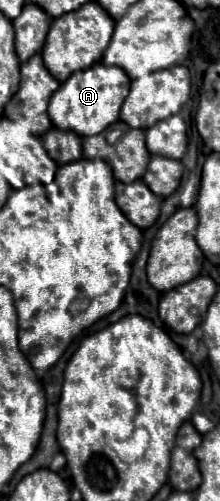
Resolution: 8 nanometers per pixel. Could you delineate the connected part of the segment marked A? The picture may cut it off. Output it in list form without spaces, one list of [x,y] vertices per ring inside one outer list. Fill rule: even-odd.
[[[94,64],[88,70],[72,74],[66,82],[60,84],[60,90],[56,90],[48,106],[48,116],[60,130],[70,130],[78,136],[100,134],[120,118],[120,106],[128,96],[128,86],[130,78],[118,66]]]

